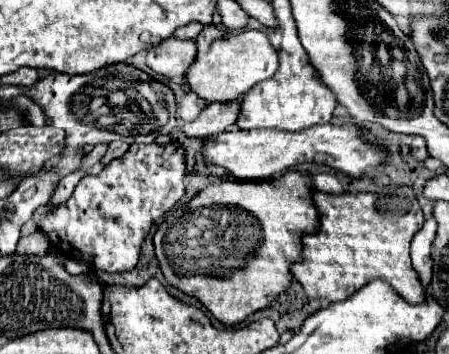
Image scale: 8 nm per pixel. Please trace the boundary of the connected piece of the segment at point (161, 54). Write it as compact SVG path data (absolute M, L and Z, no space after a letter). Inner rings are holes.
M170 36L168 40L154 46L148 56L146 64L172 80L182 80L188 66L192 66L192 60L196 60L196 42L194 40L178 40Z

